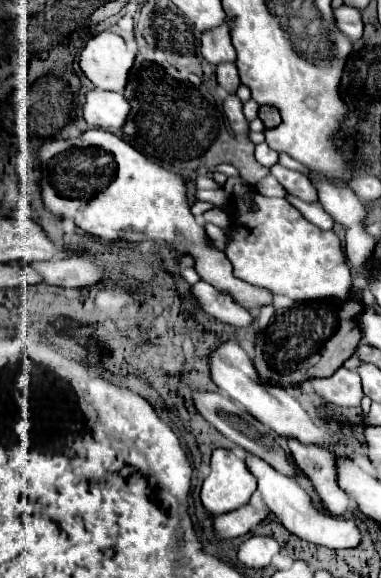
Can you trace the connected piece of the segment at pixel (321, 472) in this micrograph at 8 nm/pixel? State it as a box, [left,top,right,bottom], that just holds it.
[288,439,352,515]

